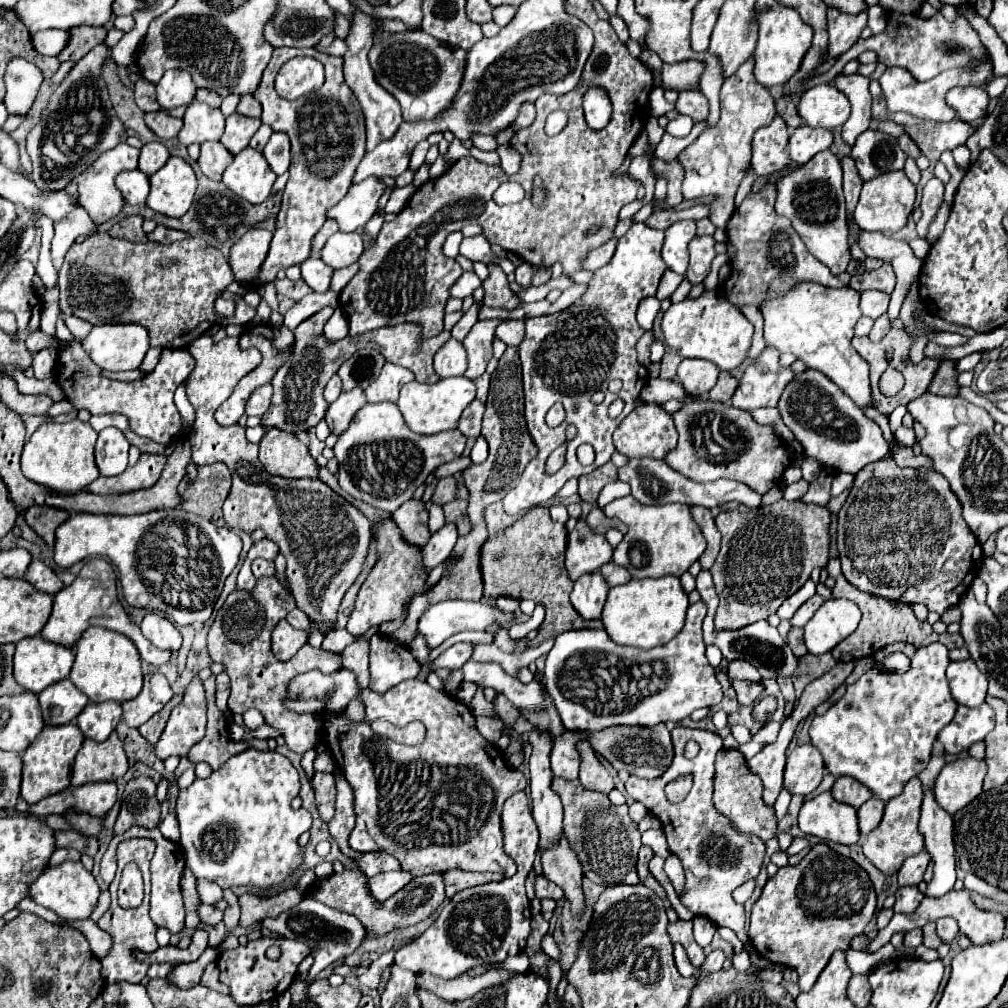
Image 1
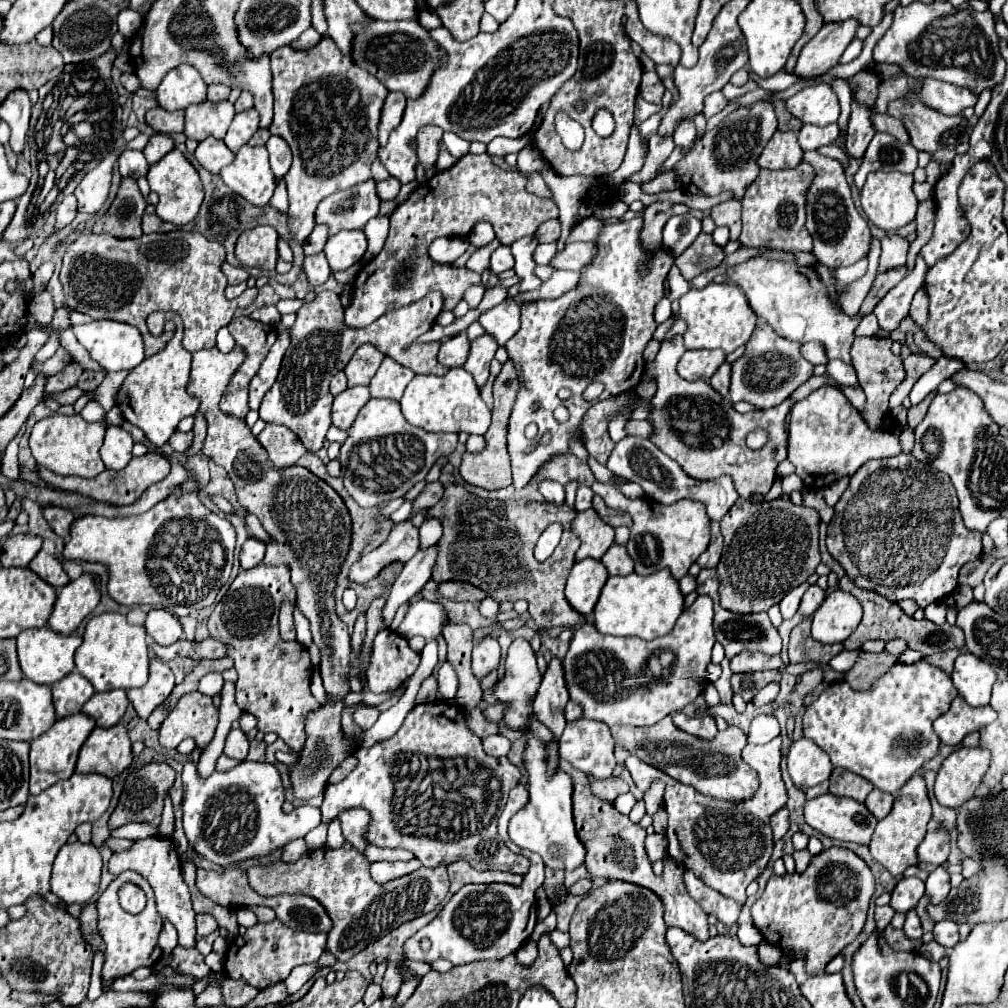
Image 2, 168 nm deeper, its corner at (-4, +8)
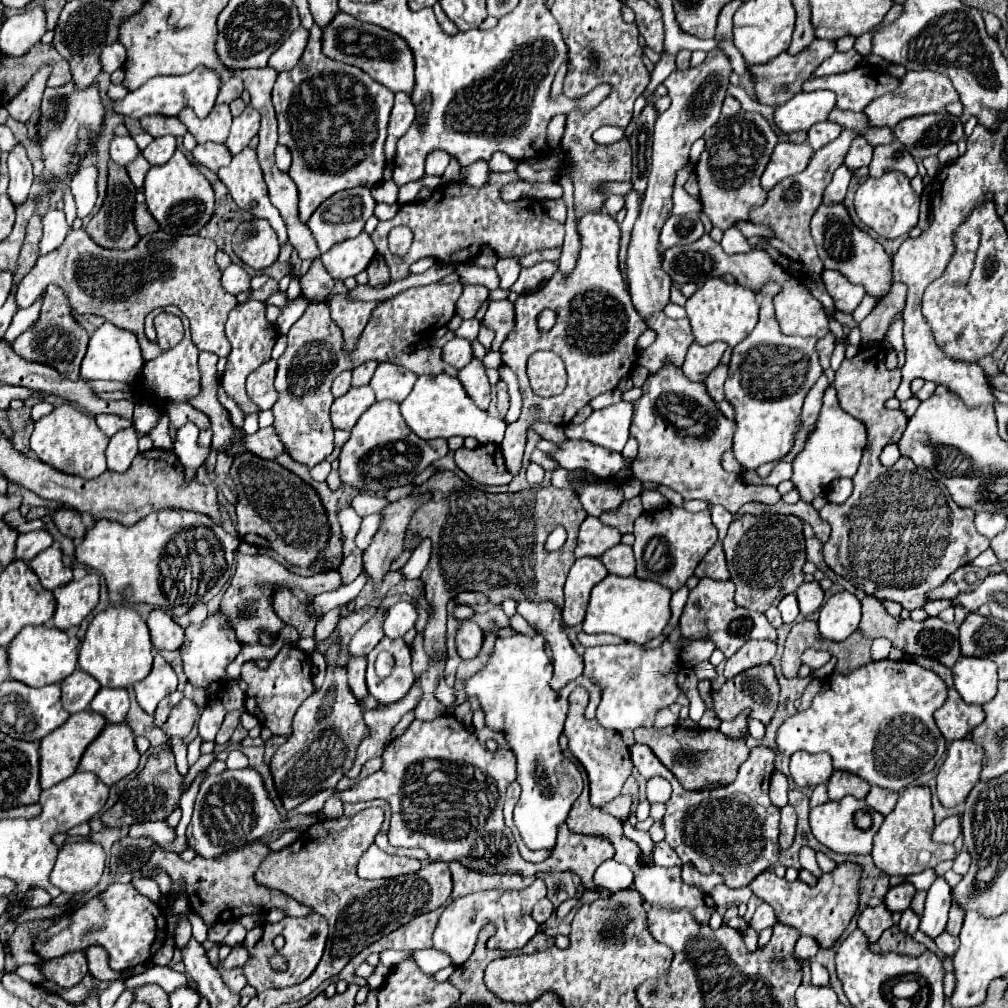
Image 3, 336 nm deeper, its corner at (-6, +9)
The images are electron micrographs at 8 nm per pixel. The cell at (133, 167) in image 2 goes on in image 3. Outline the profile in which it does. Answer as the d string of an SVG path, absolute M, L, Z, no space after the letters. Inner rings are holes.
M113 136L111 144L109 144L109 154L111 154L113 162L125 166L137 158L139 148L131 136Z

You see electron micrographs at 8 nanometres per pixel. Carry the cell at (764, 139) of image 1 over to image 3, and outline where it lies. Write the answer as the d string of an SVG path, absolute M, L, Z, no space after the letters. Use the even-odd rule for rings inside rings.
M779 142L773 150L773 156L761 176L761 186L765 190L771 190L781 180L795 176L803 172L813 156L813 148L805 144L791 144L791 142Z

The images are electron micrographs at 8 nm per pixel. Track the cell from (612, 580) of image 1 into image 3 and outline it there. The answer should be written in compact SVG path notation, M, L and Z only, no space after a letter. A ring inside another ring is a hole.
M617 544L601 556L601 562L615 576L633 576L635 574L635 558L633 548L627 544Z

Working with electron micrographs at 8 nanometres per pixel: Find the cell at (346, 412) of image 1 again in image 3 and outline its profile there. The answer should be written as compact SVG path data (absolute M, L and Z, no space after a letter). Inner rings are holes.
M369 386L351 388L345 396L337 398L331 406L331 422L339 430L351 430L361 414L375 402L375 394Z

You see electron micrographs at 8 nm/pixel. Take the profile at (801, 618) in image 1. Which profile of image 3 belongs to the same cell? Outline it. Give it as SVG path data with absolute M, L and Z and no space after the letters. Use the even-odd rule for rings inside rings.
M803 582L797 590L795 590L797 602L799 602L799 610L803 616L811 616L815 610L821 608L823 604L823 590L819 586L819 582Z

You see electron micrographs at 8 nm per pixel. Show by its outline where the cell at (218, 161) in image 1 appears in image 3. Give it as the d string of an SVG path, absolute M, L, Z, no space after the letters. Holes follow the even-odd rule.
M205 142L205 144L195 146L193 158L213 172L217 172L221 166L227 166L231 162L229 150L223 144L215 144L215 142Z

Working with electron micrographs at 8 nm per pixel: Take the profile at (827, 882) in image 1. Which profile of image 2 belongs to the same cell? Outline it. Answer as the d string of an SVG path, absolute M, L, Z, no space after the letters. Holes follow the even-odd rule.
M831 847L815 855L803 873L793 873L793 875L785 873L783 877L771 875L763 895L753 903L751 915L755 927L761 931L763 939L769 945L775 945L779 949L805 951L805 971L809 975L819 975L825 971L827 963L835 955L839 955L843 947L855 941L855 937L861 933L873 893L875 893L875 879L865 861L845 847Z

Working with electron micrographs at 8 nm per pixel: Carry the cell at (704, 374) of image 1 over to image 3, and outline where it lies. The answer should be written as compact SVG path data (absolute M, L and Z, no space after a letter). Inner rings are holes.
M693 342L689 346L685 364L681 368L683 374L693 382L703 382L709 376L709 372L719 364L725 348L727 348L727 344L723 344L723 342L715 342L709 346L699 346Z

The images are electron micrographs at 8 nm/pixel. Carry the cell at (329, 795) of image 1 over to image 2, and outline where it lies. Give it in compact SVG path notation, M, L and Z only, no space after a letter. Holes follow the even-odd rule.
M349 755L349 757L347 757L347 759L345 759L345 761L343 761L343 763L341 763L341 765L339 765L339 767L337 767L333 773L331 773L329 783L333 783L333 785L335 785L335 783L343 781L343 779L347 777L347 773L349 773L349 771L351 771L355 765L357 765L357 759L355 759L353 755Z

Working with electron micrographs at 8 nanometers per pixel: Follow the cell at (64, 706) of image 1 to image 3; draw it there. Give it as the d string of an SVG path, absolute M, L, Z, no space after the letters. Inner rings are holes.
M77 668L71 676L67 676L61 682L61 690L63 690L61 702L63 702L63 708L69 714L87 710L91 700L93 700L93 696L99 692L99 688L101 688L101 684L93 676L89 676L81 668Z

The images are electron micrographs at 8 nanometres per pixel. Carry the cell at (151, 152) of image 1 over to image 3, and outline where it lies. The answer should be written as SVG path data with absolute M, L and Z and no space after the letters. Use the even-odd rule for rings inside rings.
M163 136L163 138L155 138L143 150L143 156L149 160L149 164L163 164L173 156L173 152L175 152L175 138Z

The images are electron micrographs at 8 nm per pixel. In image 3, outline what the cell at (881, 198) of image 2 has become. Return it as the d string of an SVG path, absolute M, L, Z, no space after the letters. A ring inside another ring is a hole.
M887 172L881 178L867 178L855 194L855 212L859 220L883 238L899 238L917 226L921 198L913 192L909 180L901 172Z

